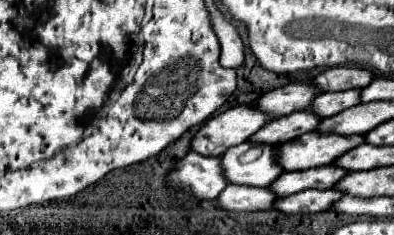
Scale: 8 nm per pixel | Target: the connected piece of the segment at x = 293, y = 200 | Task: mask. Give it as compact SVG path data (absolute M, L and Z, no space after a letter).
M330 188L330 190L302 190L298 194L278 198L276 200L276 210L286 212L286 214L314 214L322 210L330 210L334 202L342 198L342 190Z

